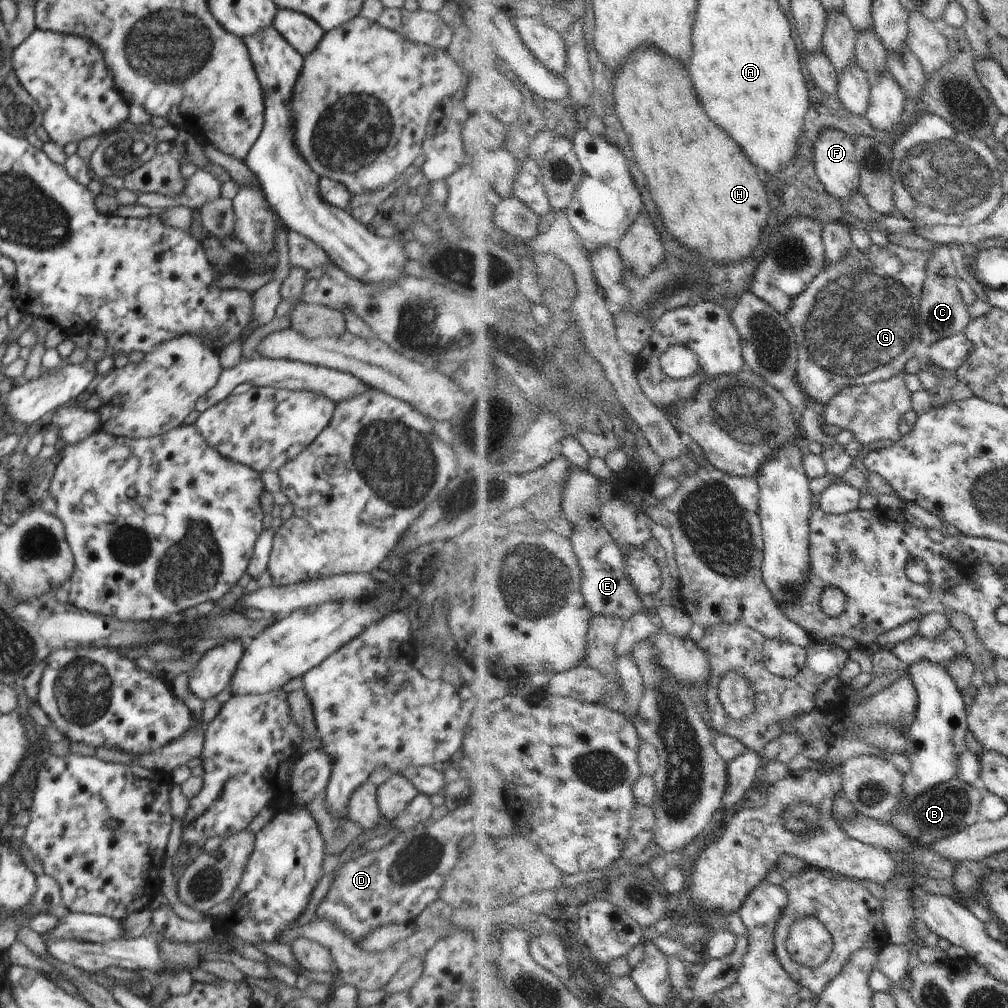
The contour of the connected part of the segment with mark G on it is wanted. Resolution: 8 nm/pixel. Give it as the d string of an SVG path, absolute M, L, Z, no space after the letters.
M873 243L869 249L865 251L852 249L847 257L843 258L840 263L830 263L825 267L820 276L812 282L811 286L807 288L794 302L794 308L789 312L788 318L794 325L797 340L799 342L799 366L798 374L795 376L796 386L803 389L810 398L820 402L826 406L835 396L838 396L845 388L852 385L869 385L880 381L887 381L895 376L898 376L906 364L916 357L918 348L922 346L922 321L920 320L920 303L923 298L923 284L927 283L927 268L931 264L931 260L935 251L920 249L908 249L900 244L890 243L887 247L880 246Z

